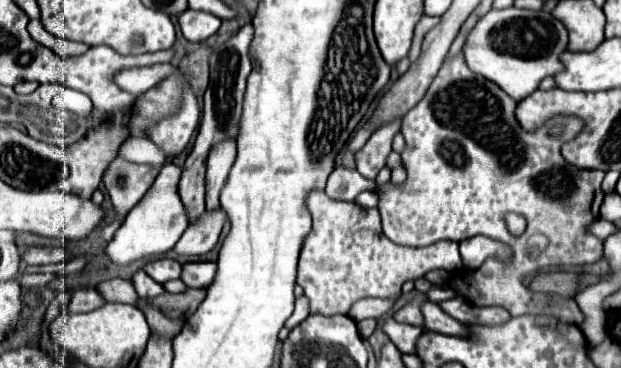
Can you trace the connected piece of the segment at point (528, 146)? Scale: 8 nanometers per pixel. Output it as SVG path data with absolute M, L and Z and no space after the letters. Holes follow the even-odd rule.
M463 52L455 54L453 58L449 58L447 62L443 62L439 74L435 76L435 80L431 82L429 90L425 92L425 96L421 98L421 102L411 108L405 118L403 118L403 126L401 126L401 134L405 136L405 142L407 142L407 148L403 150L401 158L403 158L403 164L407 168L407 180L405 184L401 186L395 186L395 184L385 184L381 186L381 192L379 192L379 212L381 212L381 218L383 218L383 232L394 243L410 246L410 247L424 247L431 245L440 240L452 240L461 242L470 236L475 234L485 234L489 238L495 238L495 240L501 240L505 244L509 244L513 248L513 262L507 266L507 264L501 264L499 260L487 260L483 264L483 268L479 270L473 270L473 272L465 272L455 275L450 282L453 286L457 286L458 293L463 298L467 298L471 304L475 306L503 306L507 310L507 304L511 300L513 304L513 298L517 298L521 292L525 292L527 288L523 286L523 276L525 274L533 274L533 272L539 272L543 266L583 266L583 264L595 264L601 256L603 256L603 240L593 236L591 234L591 224L599 218L599 206L601 206L601 200L605 196L603 188L601 188L601 182L603 182L603 172L601 170L579 170L571 164L567 164L567 160L563 160L563 154L561 154L561 146L567 142L567 140L573 140L581 130L583 130L583 120L579 120L577 116L555 116L551 118L551 122L561 122L565 126L565 136L561 138L555 138L551 140L545 132L545 126L541 128L535 128L535 130L525 130L521 128L521 124L517 122L515 118L515 108L517 108L517 102L507 96L495 82L471 72L467 68L467 62L463 60ZM509 212L515 212L519 216L523 216L527 220L527 228L521 236L513 236L509 230L507 230L507 224L505 224L505 214Z

